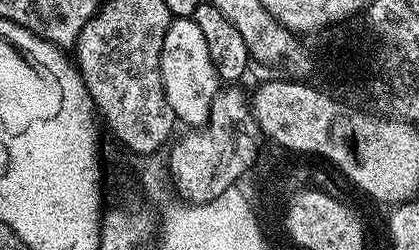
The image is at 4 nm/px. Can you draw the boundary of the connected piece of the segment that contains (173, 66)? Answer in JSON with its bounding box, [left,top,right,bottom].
[160,18,222,129]

